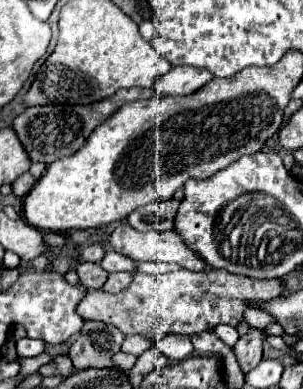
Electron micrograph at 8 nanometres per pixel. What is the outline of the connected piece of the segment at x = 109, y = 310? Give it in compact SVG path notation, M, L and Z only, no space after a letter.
M178 270L170 274L150 276L136 274L128 290L120 294L108 294L104 290L88 290L78 304L78 314L84 320L98 320L116 326L124 336L142 334L154 342L160 342L168 334L194 336L206 330L214 330L218 324L236 326L242 322L242 314L248 308L244 300L272 300L284 294L282 280L256 280L226 270Z

